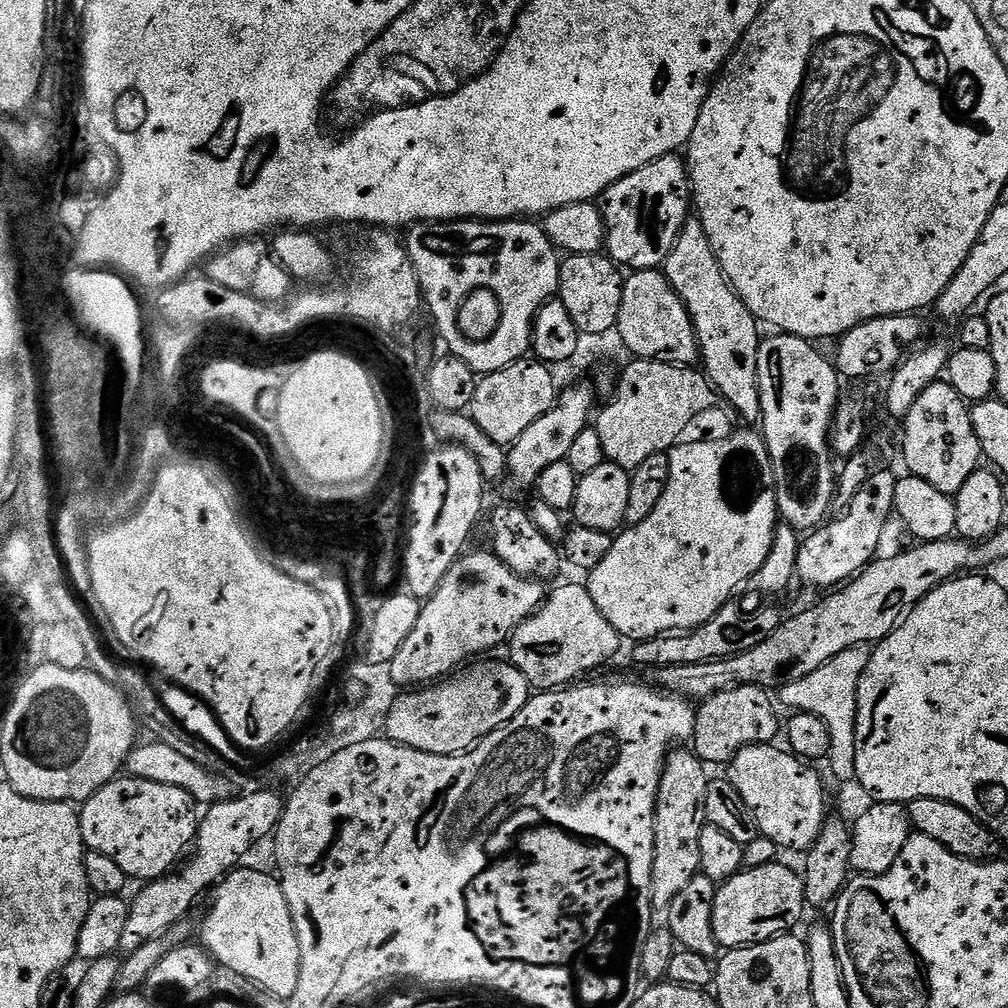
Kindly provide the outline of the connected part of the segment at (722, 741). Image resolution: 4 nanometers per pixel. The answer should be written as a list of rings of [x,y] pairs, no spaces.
[[[740,684],[737,688],[722,690],[718,694],[714,694],[702,701],[699,707],[696,708],[696,725],[694,726],[694,734],[690,744],[705,765],[721,764],[721,766],[727,766],[736,757],[738,750],[742,750],[751,744],[770,744],[777,739],[775,737],[776,731],[779,728],[781,731],[782,720],[776,717],[776,708],[772,705],[772,700],[768,696],[771,695],[767,688]]]

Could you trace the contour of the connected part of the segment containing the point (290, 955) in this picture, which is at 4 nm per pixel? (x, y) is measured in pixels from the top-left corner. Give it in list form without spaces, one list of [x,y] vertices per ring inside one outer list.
[[[245,866],[237,867],[231,871],[228,875],[224,876],[222,880],[216,884],[214,893],[216,897],[212,900],[212,909],[204,916],[204,925],[199,925],[198,936],[202,941],[202,947],[213,961],[221,969],[233,972],[234,974],[242,974],[242,978],[250,978],[250,982],[258,982],[258,986],[262,986],[266,990],[270,990],[270,994],[278,994],[284,1000],[291,1001],[294,990],[298,986],[298,970],[300,969],[300,951],[298,950],[298,934],[296,933],[296,927],[292,921],[292,915],[290,914],[290,906],[286,902],[286,894],[282,890],[279,879],[275,875],[272,876],[268,872],[259,872],[256,868],[244,868]]]

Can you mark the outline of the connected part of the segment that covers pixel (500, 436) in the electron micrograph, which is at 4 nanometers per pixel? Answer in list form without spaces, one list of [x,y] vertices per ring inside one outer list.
[[[525,358],[506,366],[506,370],[479,377],[470,415],[491,440],[511,446],[518,434],[530,427],[530,422],[538,422],[542,414],[556,407],[557,395],[549,365],[535,358]]]

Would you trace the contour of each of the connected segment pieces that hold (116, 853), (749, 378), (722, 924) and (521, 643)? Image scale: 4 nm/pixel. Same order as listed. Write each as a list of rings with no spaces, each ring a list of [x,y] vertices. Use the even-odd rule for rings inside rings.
[[[125,775],[83,801],[80,829],[87,851],[106,854],[133,881],[149,882],[171,873],[177,867],[176,859],[189,851],[197,833],[196,811],[197,805],[186,790]]]
[[[690,218],[682,226],[682,230],[678,234],[678,238],[674,242],[674,246],[670,250],[668,257],[664,259],[662,265],[662,271],[664,277],[670,282],[670,286],[674,286],[674,290],[681,296],[684,300],[684,305],[686,310],[690,314],[692,319],[692,325],[696,331],[696,337],[700,343],[700,360],[702,361],[702,371],[705,376],[708,377],[708,381],[712,383],[713,388],[716,389],[719,399],[724,400],[741,416],[744,420],[753,420],[753,422],[759,421],[760,419],[760,391],[758,390],[758,350],[760,349],[760,341],[762,339],[762,333],[759,332],[761,329],[758,327],[758,321],[755,316],[750,314],[750,310],[742,302],[742,298],[738,298],[738,294],[732,289],[728,284],[727,278],[724,276],[724,271],[722,266],[718,262],[718,258],[714,258],[714,250],[710,246],[710,238],[706,238],[706,230],[702,226],[702,222],[698,218]]]
[[[783,862],[758,866],[742,870],[737,876],[723,881],[716,889],[714,898],[714,938],[721,949],[744,948],[747,944],[761,944],[764,940],[773,940],[775,936],[785,935],[806,913],[804,899],[804,877],[799,871],[787,868]]]
[[[583,583],[564,584],[553,592],[551,589],[538,611],[512,631],[511,644],[510,662],[522,670],[533,689],[559,690],[587,677],[584,675],[599,664],[614,659],[622,637],[606,622],[602,610],[594,606],[594,598],[590,598]]]

